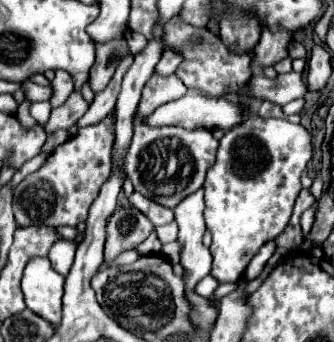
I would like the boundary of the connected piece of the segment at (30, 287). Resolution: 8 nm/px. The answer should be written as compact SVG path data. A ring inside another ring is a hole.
M44 256L32 258L24 270L22 292L26 308L54 326L60 324L62 316L62 294L64 294L64 276L52 270L50 260Z

